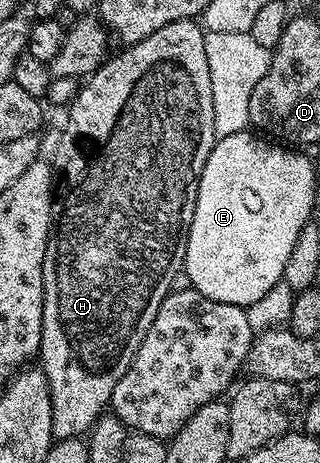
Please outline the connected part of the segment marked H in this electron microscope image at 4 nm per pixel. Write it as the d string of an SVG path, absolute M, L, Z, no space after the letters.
M194 19L172 21L172 25L164 25L164 29L156 29L139 43L131 43L119 55L111 54L102 66L79 86L78 94L68 107L70 116L64 122L59 153L53 160L54 189L56 194L50 204L50 236L46 242L46 256L42 266L42 345L40 348L40 366L50 386L52 397L52 433L55 440L77 439L85 436L107 410L116 385L120 385L120 377L128 373L128 365L132 365L132 357L136 357L136 349L140 349L140 341L144 341L144 333L152 329L152 321L156 321L156 313L160 313L160 305L164 297L175 290L174 283L183 274L186 265L186 242L192 225L192 217L196 213L196 197L200 177L204 173L204 165L208 161L208 153L212 153L216 136L214 118L212 117L212 77L208 77L208 53L204 53L206 31L201 22Z

